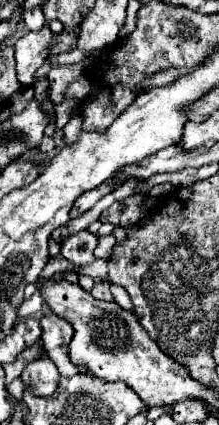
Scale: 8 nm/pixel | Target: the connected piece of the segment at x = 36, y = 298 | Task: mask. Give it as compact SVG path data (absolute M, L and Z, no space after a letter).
M39 289L33 296L31 296L31 300L25 300L23 302L23 306L19 308L21 310L21 314L19 316L39 316L42 314L44 309L44 300L41 300L41 294L39 294Z

